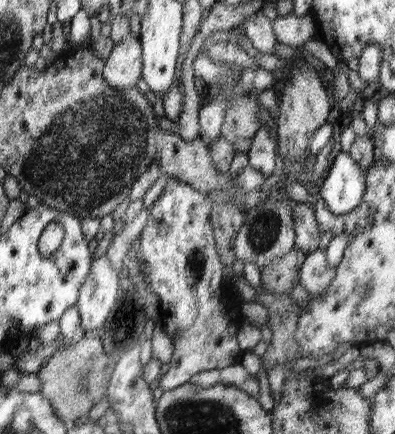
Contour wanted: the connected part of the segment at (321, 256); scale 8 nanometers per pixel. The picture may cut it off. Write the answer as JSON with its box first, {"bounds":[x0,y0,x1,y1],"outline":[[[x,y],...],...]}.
{"bounds":[299,246,336,295],"outline":[[[324,246],[316,251],[307,253],[303,259],[301,271],[299,271],[299,281],[304,286],[309,295],[321,295],[327,285],[335,278],[336,267],[329,266],[327,254]]]}

